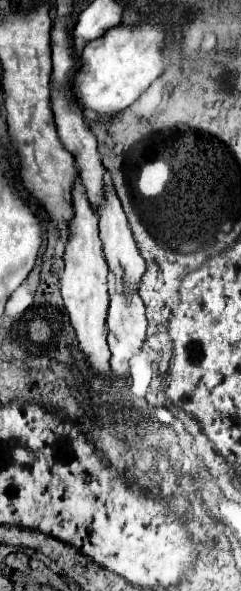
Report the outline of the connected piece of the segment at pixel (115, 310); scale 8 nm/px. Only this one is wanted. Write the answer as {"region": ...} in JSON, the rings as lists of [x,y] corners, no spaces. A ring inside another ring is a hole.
{"region":[[[111,287],[109,291],[109,349],[111,349],[111,369],[117,377],[125,379],[129,373],[129,359],[141,349],[147,331],[145,319],[145,305],[137,295],[123,295],[115,293]]]}

